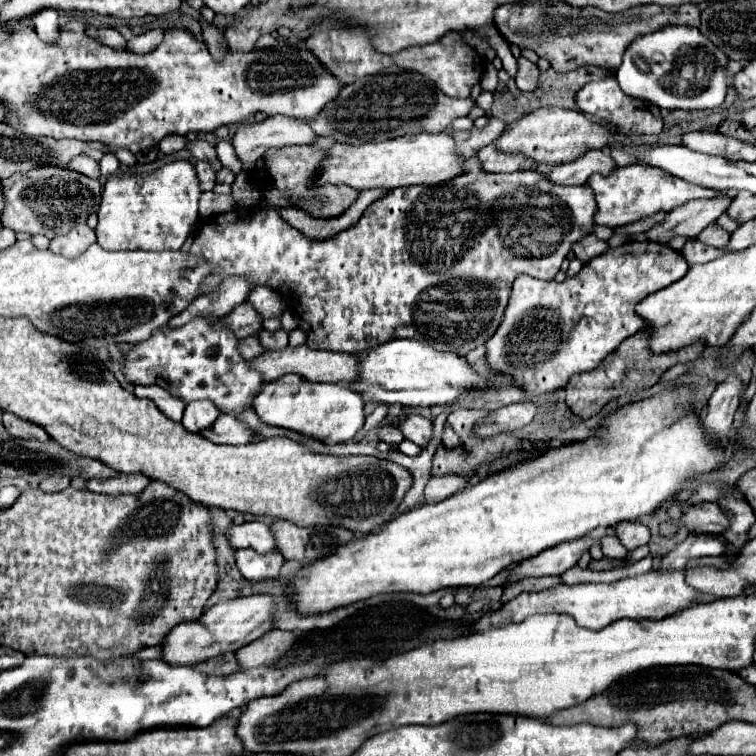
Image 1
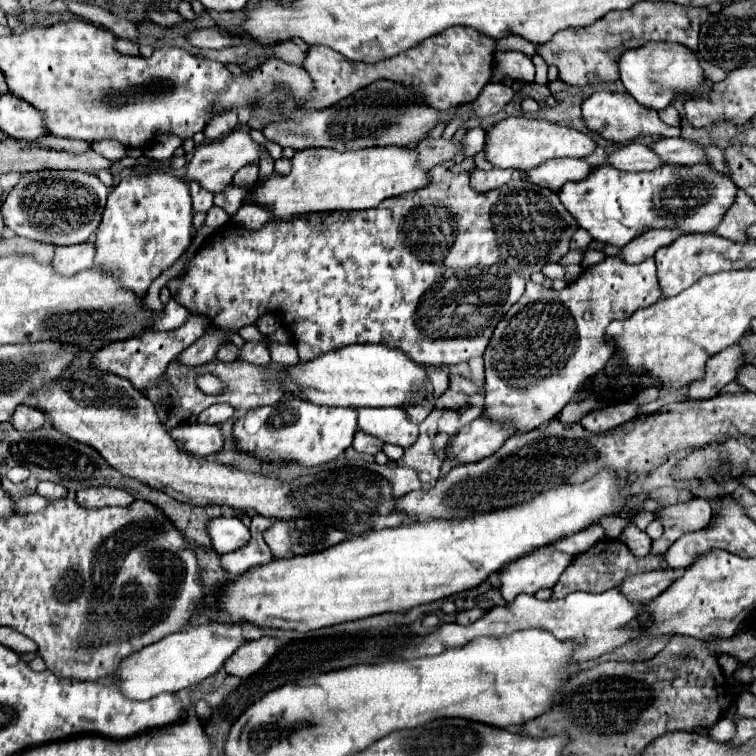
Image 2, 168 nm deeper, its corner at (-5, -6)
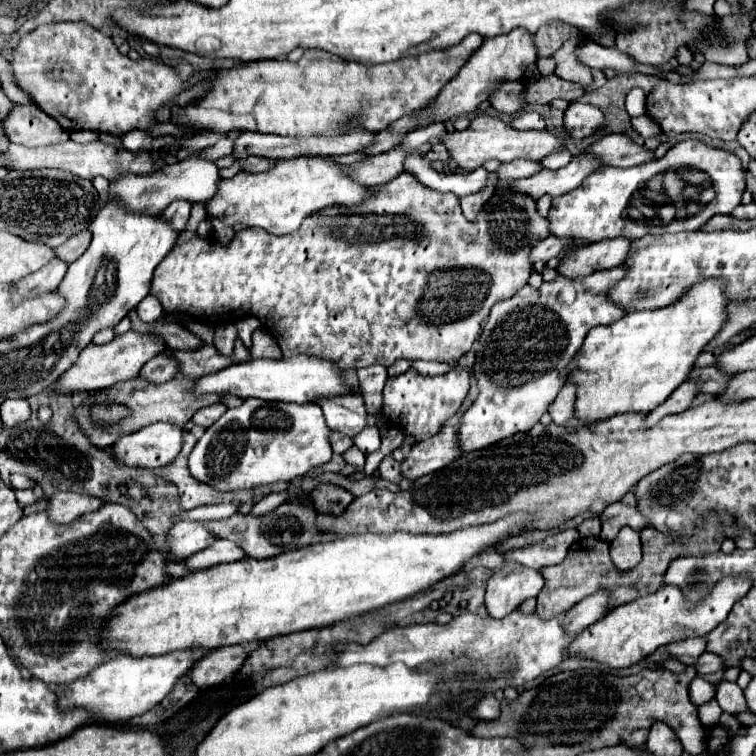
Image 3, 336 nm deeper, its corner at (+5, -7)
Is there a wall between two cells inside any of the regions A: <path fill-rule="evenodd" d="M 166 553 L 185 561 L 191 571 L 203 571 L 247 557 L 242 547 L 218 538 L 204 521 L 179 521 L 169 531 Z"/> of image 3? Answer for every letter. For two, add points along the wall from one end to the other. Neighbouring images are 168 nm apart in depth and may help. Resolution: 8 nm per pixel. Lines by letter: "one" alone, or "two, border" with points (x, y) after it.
A: two, border (219, 538), (201, 550), (184, 560)

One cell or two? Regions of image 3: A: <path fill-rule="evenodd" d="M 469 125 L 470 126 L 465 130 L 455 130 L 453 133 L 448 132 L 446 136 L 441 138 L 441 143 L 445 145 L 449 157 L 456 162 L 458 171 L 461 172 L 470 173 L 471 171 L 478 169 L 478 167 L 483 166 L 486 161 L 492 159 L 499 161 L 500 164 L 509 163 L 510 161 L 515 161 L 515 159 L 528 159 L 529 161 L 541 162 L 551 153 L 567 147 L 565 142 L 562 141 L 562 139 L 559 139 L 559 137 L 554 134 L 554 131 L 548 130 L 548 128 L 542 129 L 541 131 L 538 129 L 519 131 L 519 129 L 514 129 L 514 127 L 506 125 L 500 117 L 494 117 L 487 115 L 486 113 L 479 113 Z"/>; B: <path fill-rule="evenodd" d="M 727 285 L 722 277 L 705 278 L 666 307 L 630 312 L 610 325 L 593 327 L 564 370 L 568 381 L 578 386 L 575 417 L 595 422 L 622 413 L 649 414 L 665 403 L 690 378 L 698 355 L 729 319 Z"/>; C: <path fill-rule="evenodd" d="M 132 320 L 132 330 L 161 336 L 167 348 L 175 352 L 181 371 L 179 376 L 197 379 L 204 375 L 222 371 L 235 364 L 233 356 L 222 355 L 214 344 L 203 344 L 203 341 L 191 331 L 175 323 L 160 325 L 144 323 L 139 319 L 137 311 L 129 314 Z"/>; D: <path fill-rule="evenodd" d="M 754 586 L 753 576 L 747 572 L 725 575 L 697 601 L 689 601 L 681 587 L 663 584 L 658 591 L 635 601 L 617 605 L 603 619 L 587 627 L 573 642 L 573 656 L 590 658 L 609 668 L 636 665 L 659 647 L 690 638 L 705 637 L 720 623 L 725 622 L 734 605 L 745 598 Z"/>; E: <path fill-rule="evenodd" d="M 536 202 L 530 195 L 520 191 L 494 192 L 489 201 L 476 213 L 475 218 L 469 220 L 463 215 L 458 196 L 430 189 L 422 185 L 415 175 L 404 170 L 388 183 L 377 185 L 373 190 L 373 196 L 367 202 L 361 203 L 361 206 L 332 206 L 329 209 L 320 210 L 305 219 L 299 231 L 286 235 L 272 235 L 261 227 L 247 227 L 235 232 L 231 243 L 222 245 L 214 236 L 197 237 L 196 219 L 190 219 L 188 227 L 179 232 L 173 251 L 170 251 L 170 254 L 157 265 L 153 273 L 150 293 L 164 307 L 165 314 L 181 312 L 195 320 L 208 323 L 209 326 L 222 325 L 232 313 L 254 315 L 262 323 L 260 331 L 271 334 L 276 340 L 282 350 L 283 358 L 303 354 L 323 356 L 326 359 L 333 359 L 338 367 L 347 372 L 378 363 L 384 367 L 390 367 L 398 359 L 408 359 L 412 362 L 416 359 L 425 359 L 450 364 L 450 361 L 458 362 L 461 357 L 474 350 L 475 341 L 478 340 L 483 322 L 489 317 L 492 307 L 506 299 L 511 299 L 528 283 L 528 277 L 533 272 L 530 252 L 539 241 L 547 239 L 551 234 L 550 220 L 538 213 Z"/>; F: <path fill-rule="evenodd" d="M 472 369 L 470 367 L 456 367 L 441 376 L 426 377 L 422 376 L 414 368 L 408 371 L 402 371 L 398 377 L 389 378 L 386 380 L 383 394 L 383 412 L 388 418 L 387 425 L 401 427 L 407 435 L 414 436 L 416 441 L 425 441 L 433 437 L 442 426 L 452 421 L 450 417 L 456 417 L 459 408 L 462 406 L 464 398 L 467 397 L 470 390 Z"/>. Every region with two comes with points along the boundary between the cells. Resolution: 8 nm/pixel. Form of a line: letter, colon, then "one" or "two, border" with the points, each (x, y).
A: one
B: one
C: two, border (203, 346), (197, 350), (176, 349), (174, 351)
D: one
E: one
F: one

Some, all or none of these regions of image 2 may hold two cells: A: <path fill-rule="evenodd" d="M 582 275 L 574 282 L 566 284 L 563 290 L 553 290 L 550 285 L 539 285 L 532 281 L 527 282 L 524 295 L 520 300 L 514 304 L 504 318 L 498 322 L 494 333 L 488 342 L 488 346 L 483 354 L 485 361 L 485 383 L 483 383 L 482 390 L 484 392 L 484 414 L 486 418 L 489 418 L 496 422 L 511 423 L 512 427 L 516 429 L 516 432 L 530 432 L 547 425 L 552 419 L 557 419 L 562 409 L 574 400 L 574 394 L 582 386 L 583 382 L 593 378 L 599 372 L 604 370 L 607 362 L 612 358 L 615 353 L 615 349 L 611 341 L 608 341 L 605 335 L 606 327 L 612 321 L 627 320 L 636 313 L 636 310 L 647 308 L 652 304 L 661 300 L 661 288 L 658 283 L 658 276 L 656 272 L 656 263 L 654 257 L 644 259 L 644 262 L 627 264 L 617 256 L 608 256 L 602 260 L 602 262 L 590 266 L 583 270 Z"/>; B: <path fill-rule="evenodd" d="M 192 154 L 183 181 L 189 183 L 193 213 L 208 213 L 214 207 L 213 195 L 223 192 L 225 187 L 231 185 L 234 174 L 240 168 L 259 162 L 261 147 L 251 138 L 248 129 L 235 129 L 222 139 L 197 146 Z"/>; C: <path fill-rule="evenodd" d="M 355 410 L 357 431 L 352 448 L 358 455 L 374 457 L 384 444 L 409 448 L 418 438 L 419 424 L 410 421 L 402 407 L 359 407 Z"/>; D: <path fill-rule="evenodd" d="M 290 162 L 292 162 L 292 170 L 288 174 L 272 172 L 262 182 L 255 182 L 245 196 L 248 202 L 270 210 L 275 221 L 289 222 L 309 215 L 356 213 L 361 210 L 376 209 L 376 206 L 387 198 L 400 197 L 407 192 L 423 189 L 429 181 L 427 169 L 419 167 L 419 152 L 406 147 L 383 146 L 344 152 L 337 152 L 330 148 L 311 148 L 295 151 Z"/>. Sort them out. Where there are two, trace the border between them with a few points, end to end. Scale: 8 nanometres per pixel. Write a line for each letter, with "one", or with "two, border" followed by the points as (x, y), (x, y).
A: one
B: two, border (188, 182), (197, 181), (212, 195)
C: two, border (357, 429), (359, 428), (385, 443)
D: one

